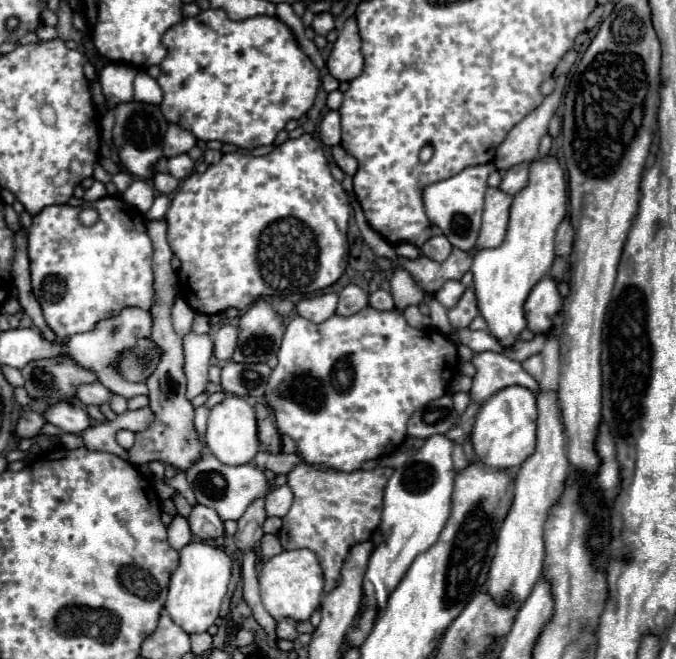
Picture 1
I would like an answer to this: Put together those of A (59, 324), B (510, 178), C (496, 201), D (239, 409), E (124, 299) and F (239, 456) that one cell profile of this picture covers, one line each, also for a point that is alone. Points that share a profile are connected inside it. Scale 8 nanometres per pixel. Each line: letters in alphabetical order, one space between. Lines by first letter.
A E
B
C
D F

